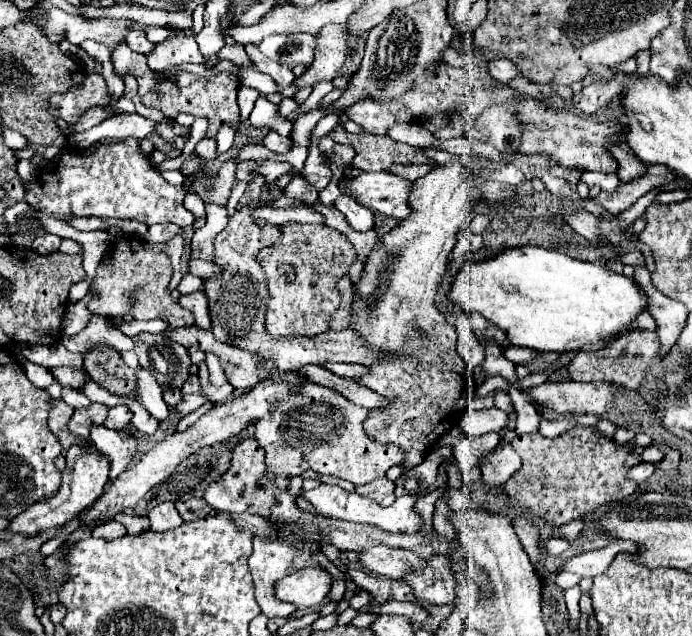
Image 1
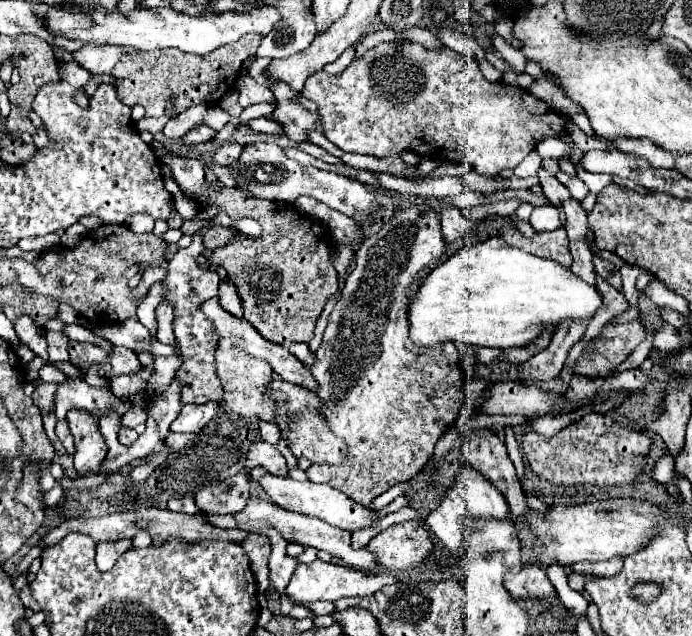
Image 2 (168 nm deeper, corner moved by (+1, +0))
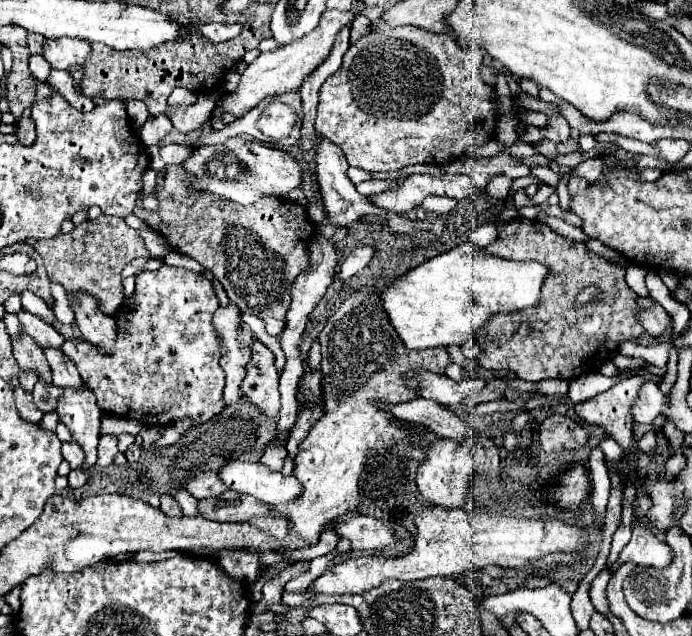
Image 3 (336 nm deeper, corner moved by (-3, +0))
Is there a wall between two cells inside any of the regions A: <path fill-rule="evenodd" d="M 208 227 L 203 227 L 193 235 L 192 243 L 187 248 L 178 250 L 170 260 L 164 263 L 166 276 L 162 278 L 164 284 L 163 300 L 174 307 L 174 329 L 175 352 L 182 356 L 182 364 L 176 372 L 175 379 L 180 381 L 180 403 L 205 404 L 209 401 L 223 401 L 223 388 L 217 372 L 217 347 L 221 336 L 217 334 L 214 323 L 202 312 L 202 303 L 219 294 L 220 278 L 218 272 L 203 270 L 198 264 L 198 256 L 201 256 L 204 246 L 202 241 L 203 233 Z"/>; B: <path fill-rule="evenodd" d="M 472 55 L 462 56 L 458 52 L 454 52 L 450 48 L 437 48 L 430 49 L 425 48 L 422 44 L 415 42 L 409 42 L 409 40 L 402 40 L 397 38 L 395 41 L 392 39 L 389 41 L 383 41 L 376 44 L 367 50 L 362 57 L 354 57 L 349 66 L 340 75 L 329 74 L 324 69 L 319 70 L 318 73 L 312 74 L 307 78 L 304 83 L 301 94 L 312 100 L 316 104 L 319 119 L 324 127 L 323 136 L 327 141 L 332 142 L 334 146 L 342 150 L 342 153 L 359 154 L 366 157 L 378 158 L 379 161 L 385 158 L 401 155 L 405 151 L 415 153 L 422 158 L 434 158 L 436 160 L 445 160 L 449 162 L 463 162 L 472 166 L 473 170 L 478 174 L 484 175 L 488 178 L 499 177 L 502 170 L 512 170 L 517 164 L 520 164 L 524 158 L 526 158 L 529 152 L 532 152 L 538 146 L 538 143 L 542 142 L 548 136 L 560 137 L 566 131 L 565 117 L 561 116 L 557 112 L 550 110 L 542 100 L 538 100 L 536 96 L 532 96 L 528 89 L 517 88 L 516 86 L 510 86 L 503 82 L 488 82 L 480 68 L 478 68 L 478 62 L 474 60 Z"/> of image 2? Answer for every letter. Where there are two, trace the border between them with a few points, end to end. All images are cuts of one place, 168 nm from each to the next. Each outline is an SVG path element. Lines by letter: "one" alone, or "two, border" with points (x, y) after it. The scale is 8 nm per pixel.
A: one
B: one

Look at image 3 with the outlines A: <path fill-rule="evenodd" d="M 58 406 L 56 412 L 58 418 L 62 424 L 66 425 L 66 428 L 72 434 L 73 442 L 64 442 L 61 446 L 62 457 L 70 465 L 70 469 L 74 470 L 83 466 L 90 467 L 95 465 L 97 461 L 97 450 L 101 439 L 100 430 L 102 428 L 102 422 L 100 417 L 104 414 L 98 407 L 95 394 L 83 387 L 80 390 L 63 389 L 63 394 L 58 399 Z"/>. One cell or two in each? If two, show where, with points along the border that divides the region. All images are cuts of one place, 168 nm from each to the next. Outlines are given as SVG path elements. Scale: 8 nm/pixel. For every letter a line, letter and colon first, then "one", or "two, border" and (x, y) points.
A: two, border (74, 441), (83, 451), (84, 458), (82, 463), (84, 465)

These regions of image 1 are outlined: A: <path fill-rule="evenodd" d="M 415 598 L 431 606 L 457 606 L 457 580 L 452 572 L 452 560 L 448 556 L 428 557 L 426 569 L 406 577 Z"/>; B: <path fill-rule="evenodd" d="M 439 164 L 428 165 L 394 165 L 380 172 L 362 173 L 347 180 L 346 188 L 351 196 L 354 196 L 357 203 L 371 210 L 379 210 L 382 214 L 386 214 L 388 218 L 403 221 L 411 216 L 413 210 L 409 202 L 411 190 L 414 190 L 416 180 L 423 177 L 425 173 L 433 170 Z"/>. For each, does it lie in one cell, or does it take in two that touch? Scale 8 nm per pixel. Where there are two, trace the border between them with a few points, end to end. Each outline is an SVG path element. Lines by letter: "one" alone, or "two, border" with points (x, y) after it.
A: one
B: two, border (388, 169), (402, 175), (415, 181)

